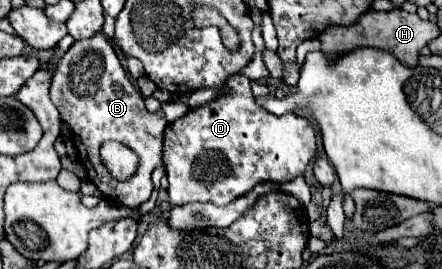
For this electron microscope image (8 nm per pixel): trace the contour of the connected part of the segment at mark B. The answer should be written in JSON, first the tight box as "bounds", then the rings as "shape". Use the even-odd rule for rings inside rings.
{"bounds":[51,32,167,208],"shape":[[[97,32],[87,40],[75,42],[65,52],[53,72],[51,100],[57,106],[61,120],[71,128],[73,142],[79,152],[79,164],[85,168],[87,178],[91,178],[91,182],[101,190],[101,194],[129,208],[139,208],[145,200],[149,200],[153,192],[151,174],[157,166],[163,164],[161,150],[167,120],[163,112],[147,112],[139,90],[127,78],[119,56],[115,54],[111,42],[103,36],[103,32]],[[107,140],[127,144],[141,158],[141,166],[131,180],[113,180],[107,168],[103,166],[99,158],[99,148]]]}

